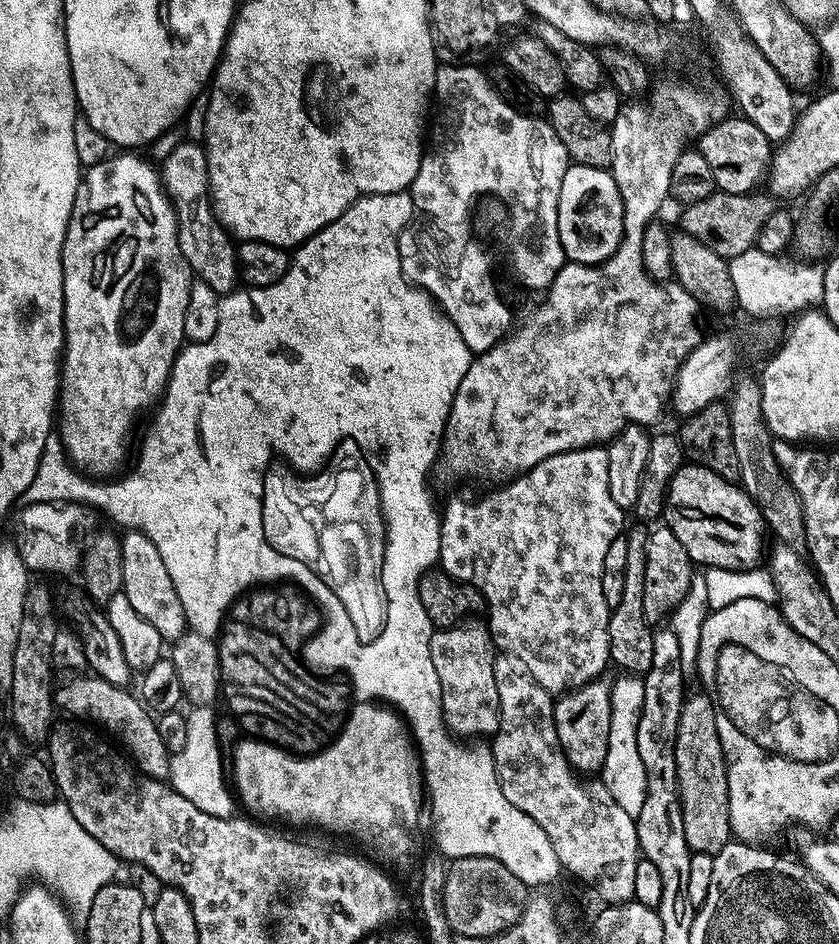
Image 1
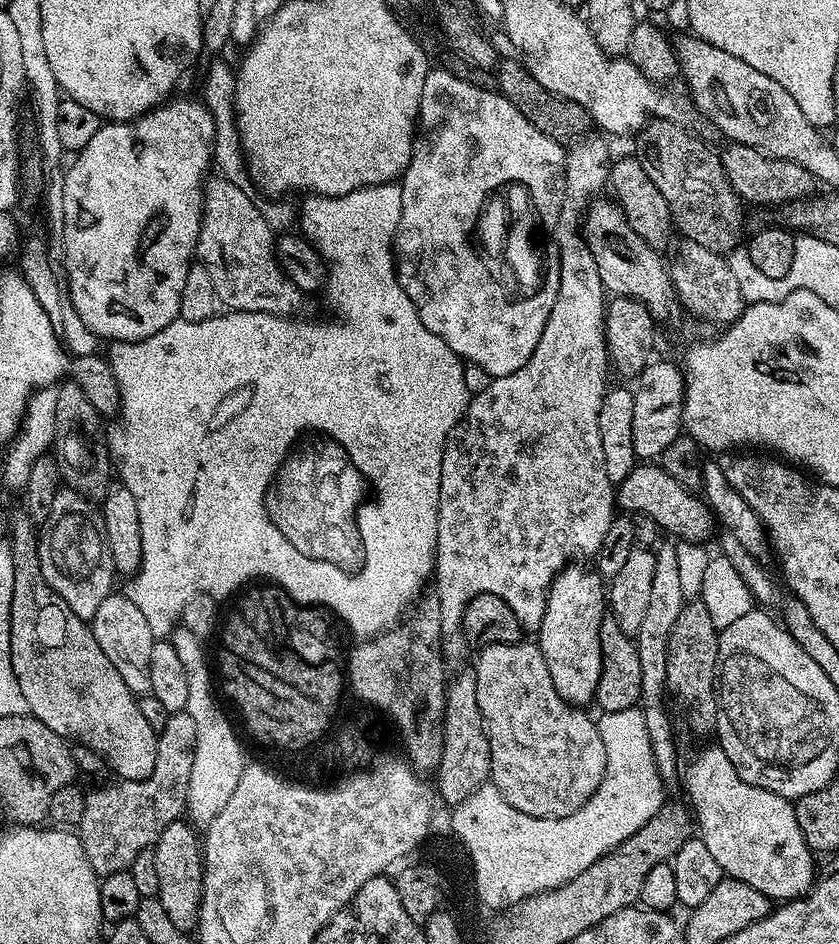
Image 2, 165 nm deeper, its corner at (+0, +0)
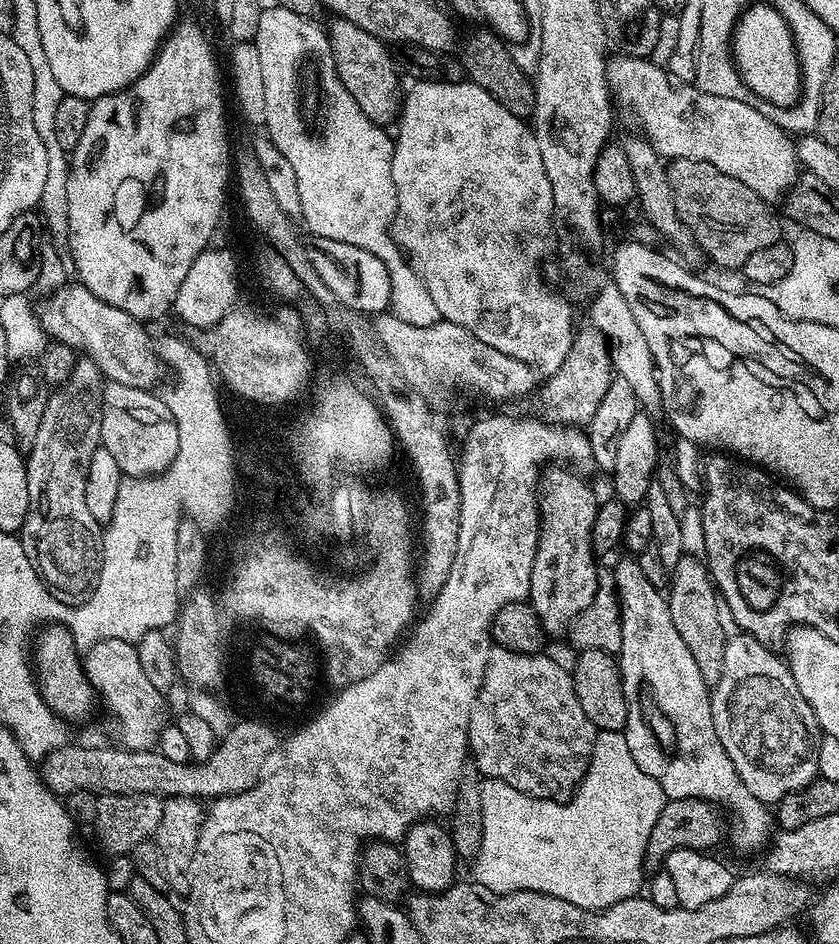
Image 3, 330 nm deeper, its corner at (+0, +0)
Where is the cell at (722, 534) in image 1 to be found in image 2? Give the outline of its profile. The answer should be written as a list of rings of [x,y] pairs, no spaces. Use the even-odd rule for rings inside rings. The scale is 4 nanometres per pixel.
[[[640,462],[636,467],[626,474],[626,478],[616,488],[616,503],[625,513],[643,514],[649,520],[654,521],[657,529],[669,532],[672,538],[679,538],[681,541],[707,542],[712,536],[712,531],[718,528],[718,521],[711,508],[699,495],[691,496],[686,489],[678,482],[679,479],[672,475],[656,462]]]

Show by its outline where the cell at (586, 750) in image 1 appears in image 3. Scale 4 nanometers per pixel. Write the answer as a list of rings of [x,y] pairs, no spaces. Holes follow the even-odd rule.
[[[564,466],[547,467],[542,474],[538,488],[540,501],[540,537],[534,554],[534,566],[530,570],[530,594],[528,600],[538,614],[545,633],[549,637],[567,633],[568,625],[590,606],[596,593],[597,565],[592,565],[592,527],[596,517],[598,499],[592,493],[590,485],[586,484],[575,471]]]

